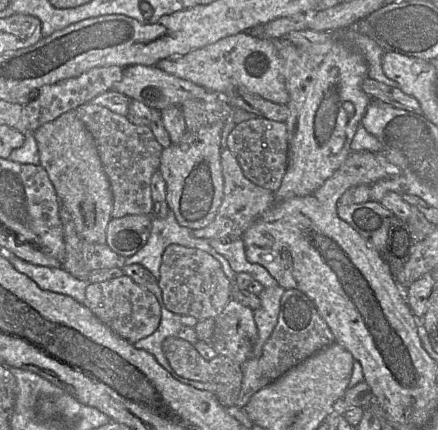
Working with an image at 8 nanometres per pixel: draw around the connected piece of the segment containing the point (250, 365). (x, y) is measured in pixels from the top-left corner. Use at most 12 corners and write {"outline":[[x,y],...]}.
{"outline":[[285,289],[259,357],[241,366],[235,405],[334,337],[314,303]]}

